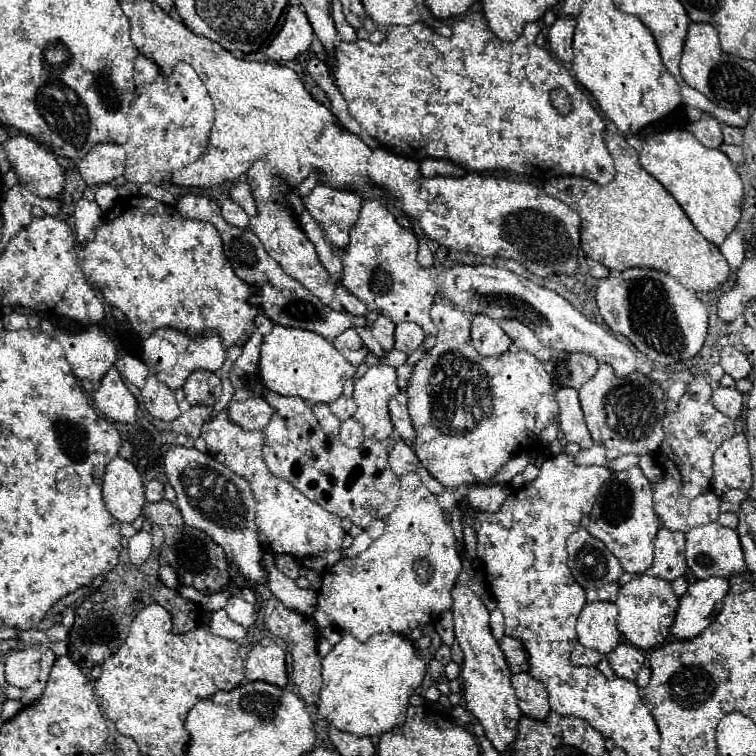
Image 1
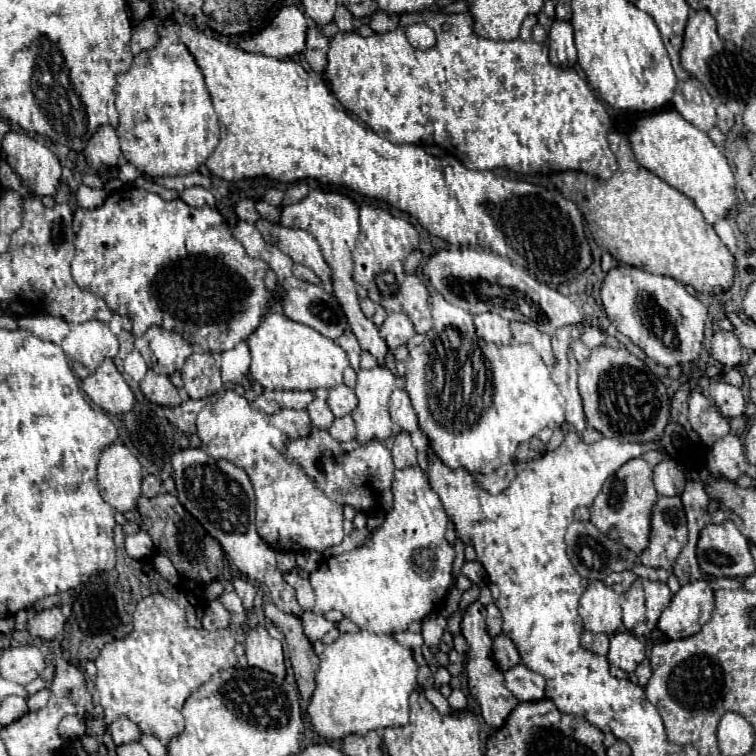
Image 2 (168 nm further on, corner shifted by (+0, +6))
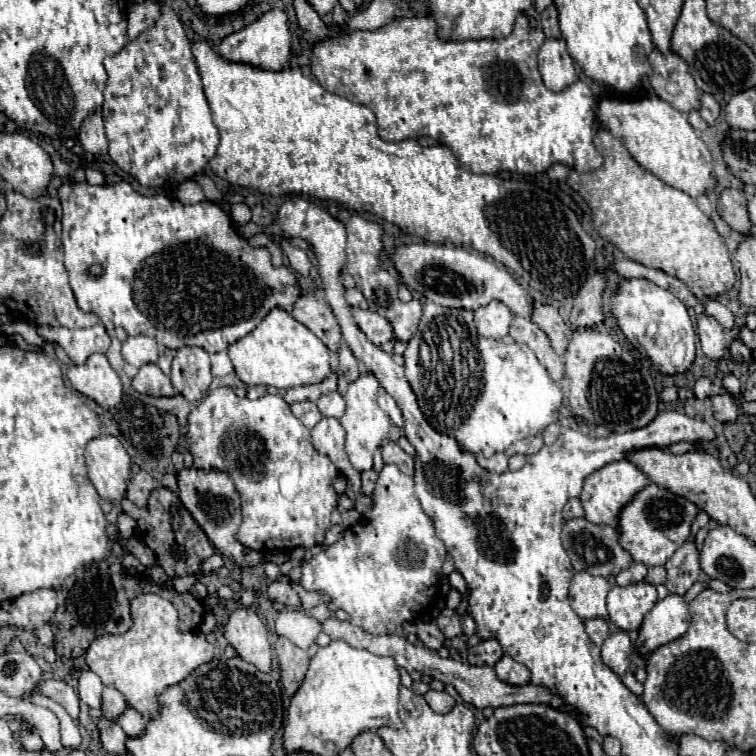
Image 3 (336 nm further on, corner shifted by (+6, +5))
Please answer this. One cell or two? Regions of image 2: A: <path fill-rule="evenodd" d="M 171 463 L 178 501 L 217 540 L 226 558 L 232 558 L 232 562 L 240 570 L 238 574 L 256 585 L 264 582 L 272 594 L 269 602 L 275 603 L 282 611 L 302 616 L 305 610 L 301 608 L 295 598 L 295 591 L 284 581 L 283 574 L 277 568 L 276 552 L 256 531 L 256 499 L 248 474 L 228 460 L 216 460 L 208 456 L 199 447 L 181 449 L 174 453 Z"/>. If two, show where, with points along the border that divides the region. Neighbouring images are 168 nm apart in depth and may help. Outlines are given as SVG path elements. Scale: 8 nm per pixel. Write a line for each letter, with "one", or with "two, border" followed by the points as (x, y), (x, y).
A: one

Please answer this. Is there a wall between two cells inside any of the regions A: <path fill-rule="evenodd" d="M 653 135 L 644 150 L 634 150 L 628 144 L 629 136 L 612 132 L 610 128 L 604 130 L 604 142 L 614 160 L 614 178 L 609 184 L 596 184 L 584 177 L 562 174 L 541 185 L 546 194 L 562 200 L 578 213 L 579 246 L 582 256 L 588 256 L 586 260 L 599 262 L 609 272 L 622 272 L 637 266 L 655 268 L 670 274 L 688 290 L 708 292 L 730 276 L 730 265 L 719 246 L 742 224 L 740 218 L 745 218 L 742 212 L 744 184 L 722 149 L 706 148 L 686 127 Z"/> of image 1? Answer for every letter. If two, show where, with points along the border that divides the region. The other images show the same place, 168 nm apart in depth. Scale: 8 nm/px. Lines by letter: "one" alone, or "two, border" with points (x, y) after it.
A: two, border (639, 150), (638, 155), (641, 165), (670, 194), (691, 224), (718, 247)

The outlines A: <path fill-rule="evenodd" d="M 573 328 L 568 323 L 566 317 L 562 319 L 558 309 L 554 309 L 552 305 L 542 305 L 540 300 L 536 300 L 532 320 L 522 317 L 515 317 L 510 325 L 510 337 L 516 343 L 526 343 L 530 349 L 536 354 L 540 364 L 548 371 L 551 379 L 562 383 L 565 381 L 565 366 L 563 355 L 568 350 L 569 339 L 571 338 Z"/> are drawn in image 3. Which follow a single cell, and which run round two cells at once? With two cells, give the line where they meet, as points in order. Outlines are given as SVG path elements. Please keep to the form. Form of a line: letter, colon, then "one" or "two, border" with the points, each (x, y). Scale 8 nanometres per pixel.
A: two, border (532, 319), (548, 338), (553, 350), (562, 356)

